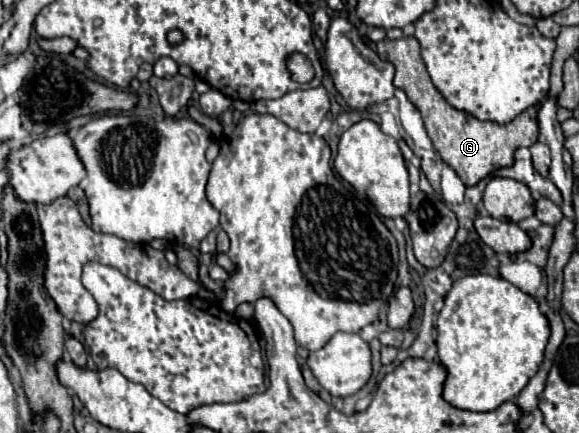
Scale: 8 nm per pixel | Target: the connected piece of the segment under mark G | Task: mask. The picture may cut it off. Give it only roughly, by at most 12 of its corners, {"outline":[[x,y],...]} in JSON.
{"outline":[[413,36],[383,40],[395,88],[465,186],[537,140],[535,110],[509,124],[451,108]]}

